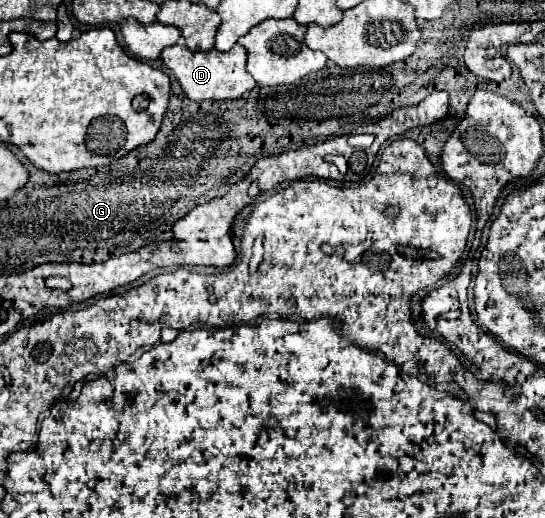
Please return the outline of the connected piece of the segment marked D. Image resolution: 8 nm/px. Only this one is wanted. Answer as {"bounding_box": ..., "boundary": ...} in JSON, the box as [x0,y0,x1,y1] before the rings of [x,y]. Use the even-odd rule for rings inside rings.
{"bounding_box":[161,43,257,101],"boundary":[[[239,43],[233,45],[233,49],[229,51],[189,51],[183,45],[171,45],[165,47],[161,51],[161,61],[171,69],[171,73],[177,77],[183,93],[191,99],[191,101],[219,101],[219,99],[235,99],[241,97],[245,91],[253,89],[257,83],[255,79],[245,71],[245,47],[241,47]]]}

